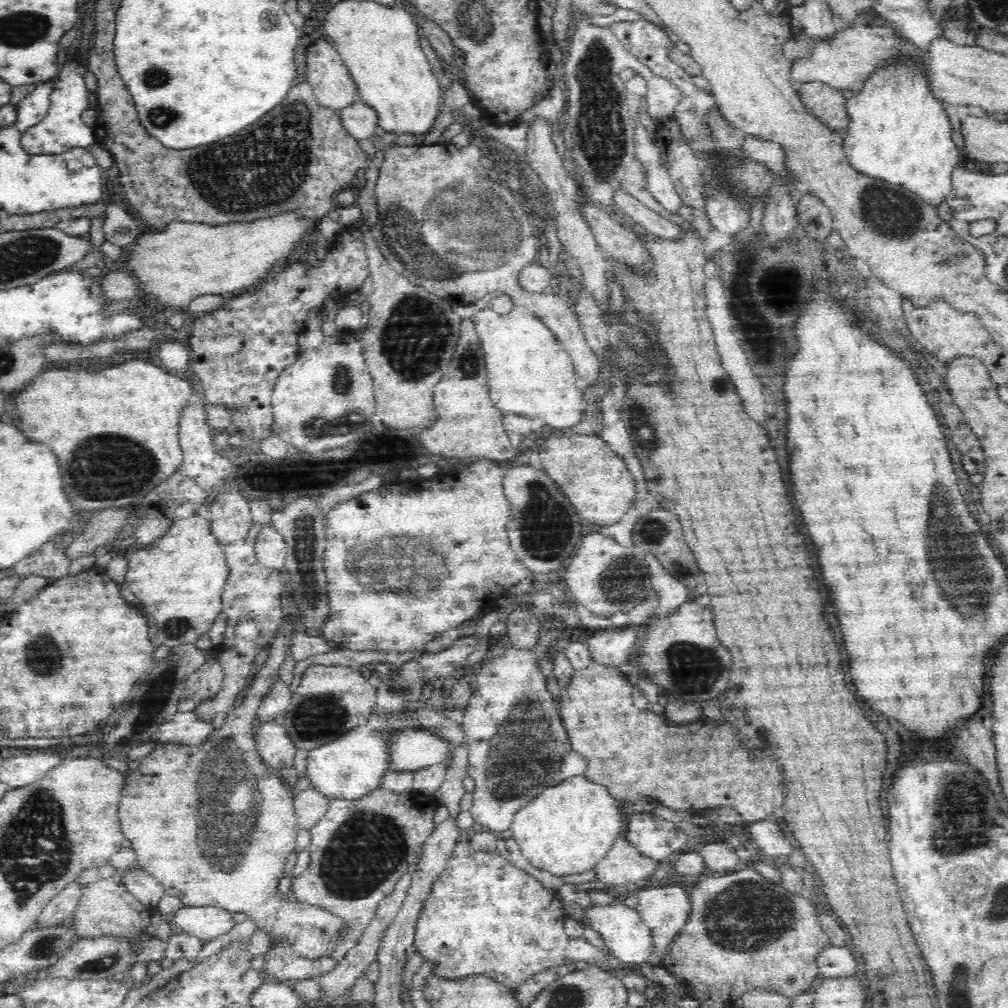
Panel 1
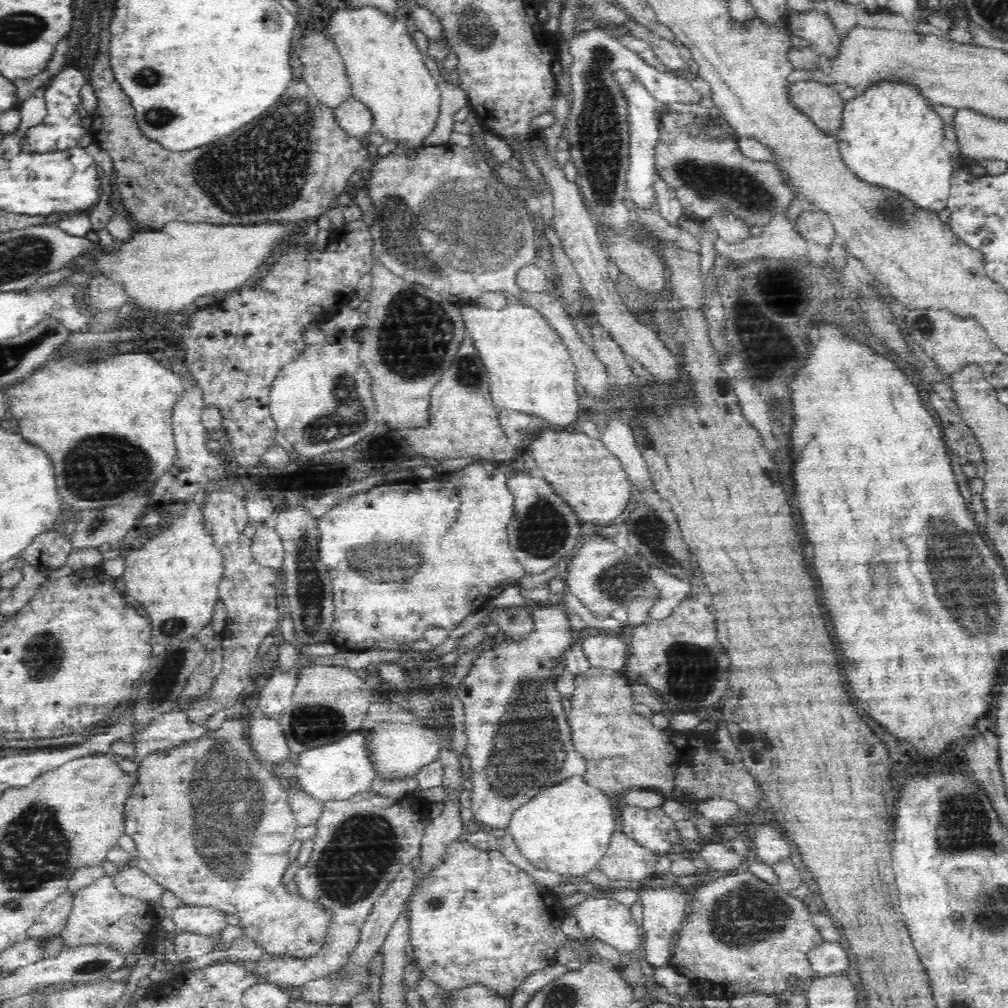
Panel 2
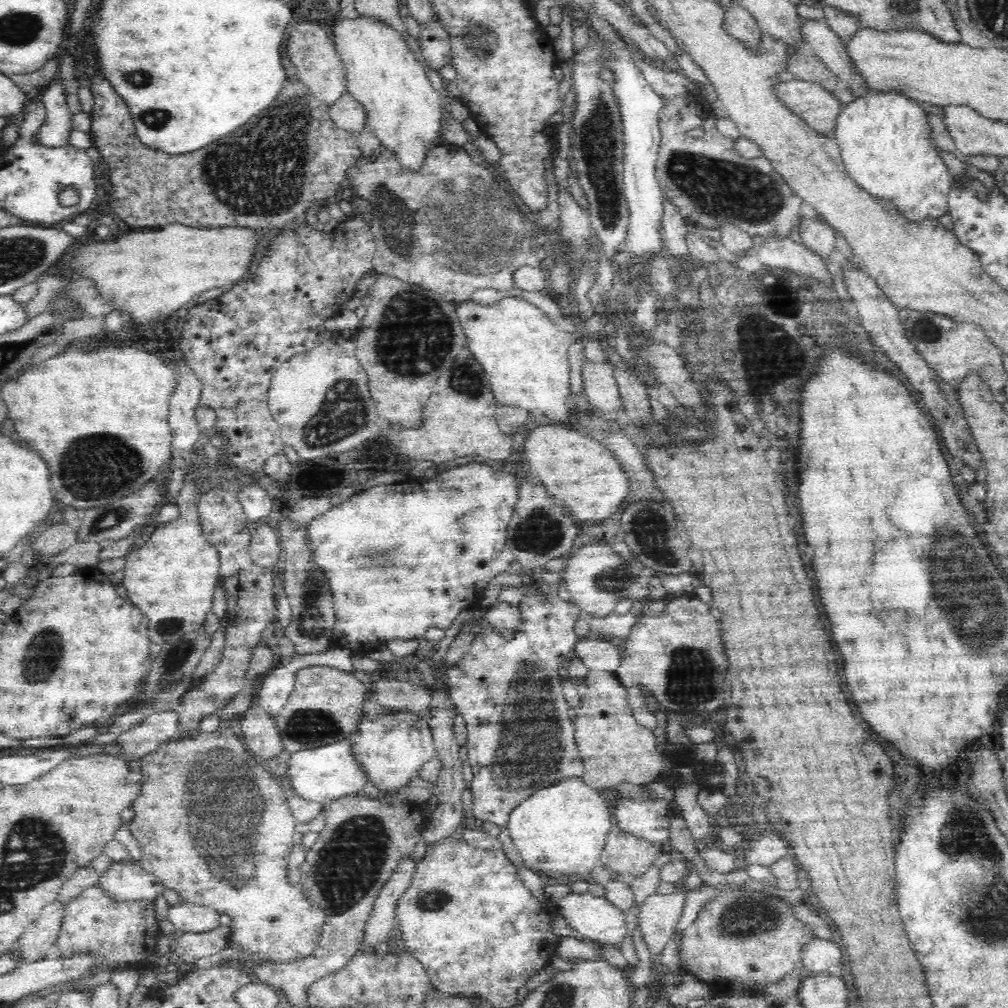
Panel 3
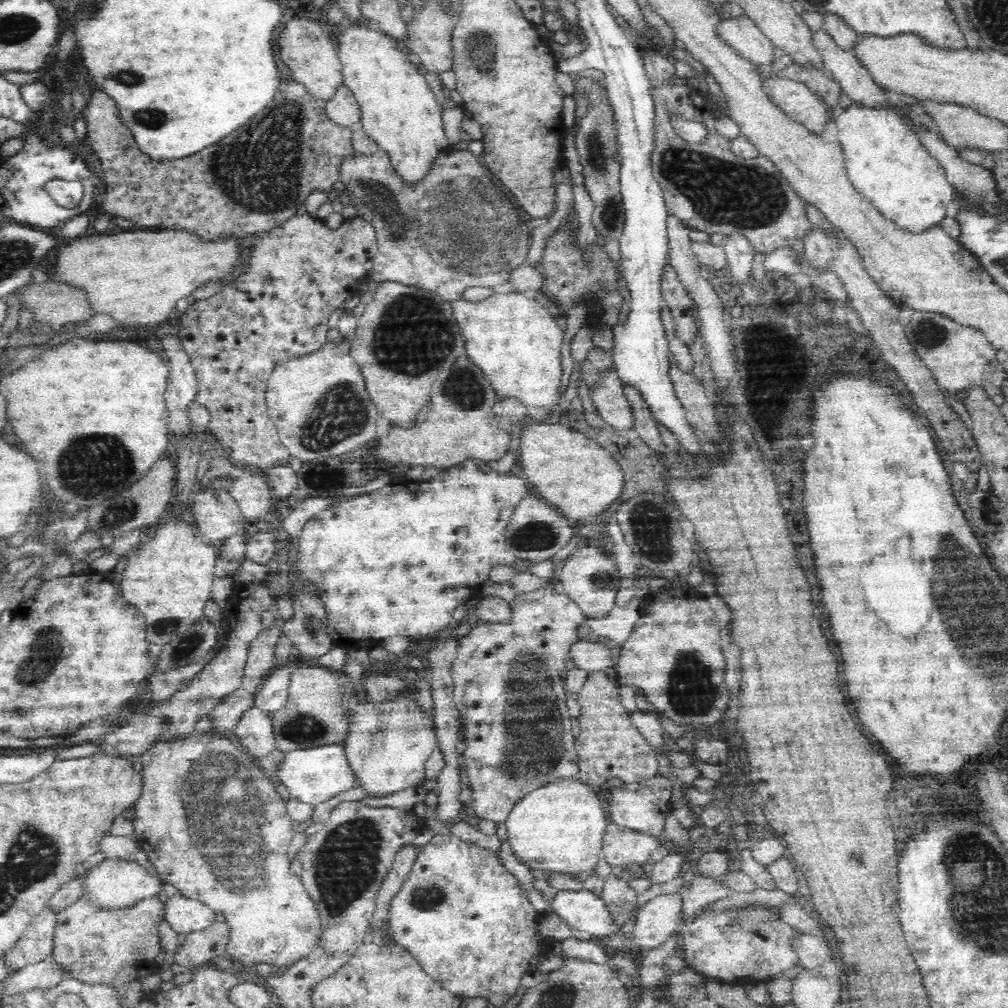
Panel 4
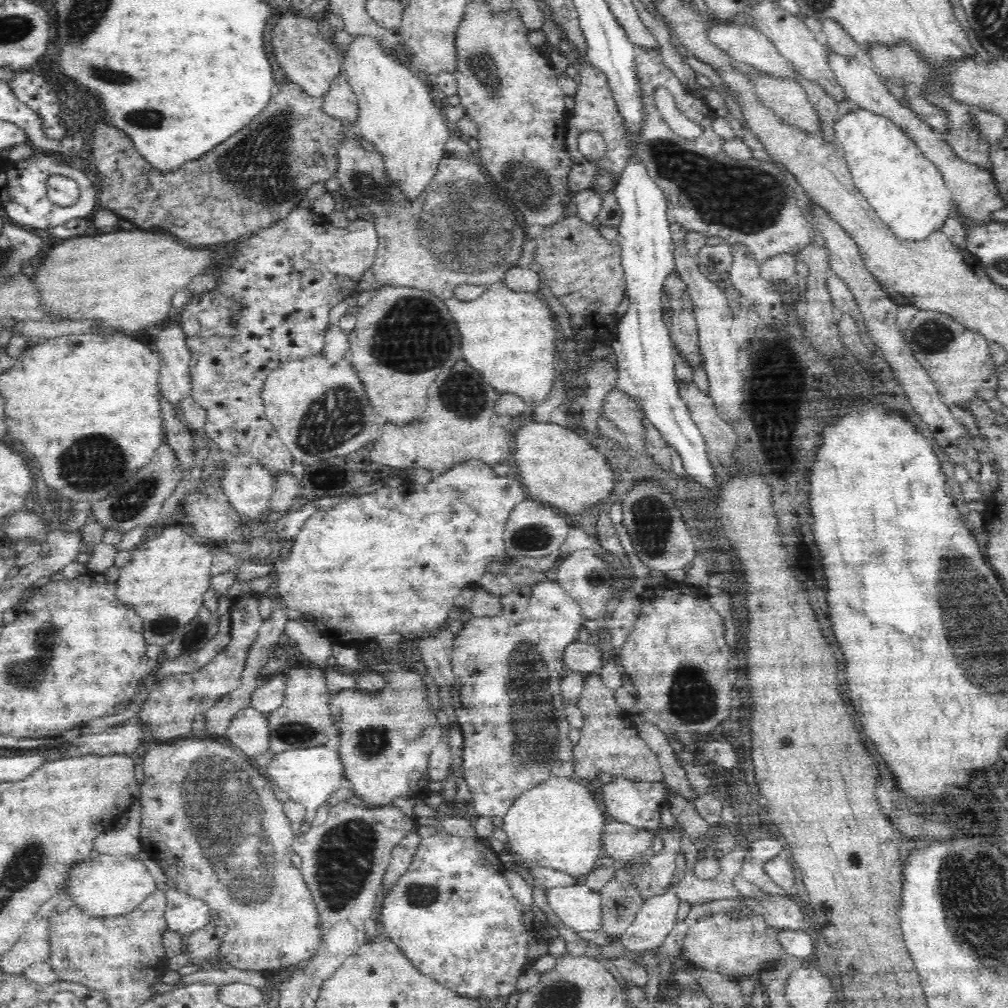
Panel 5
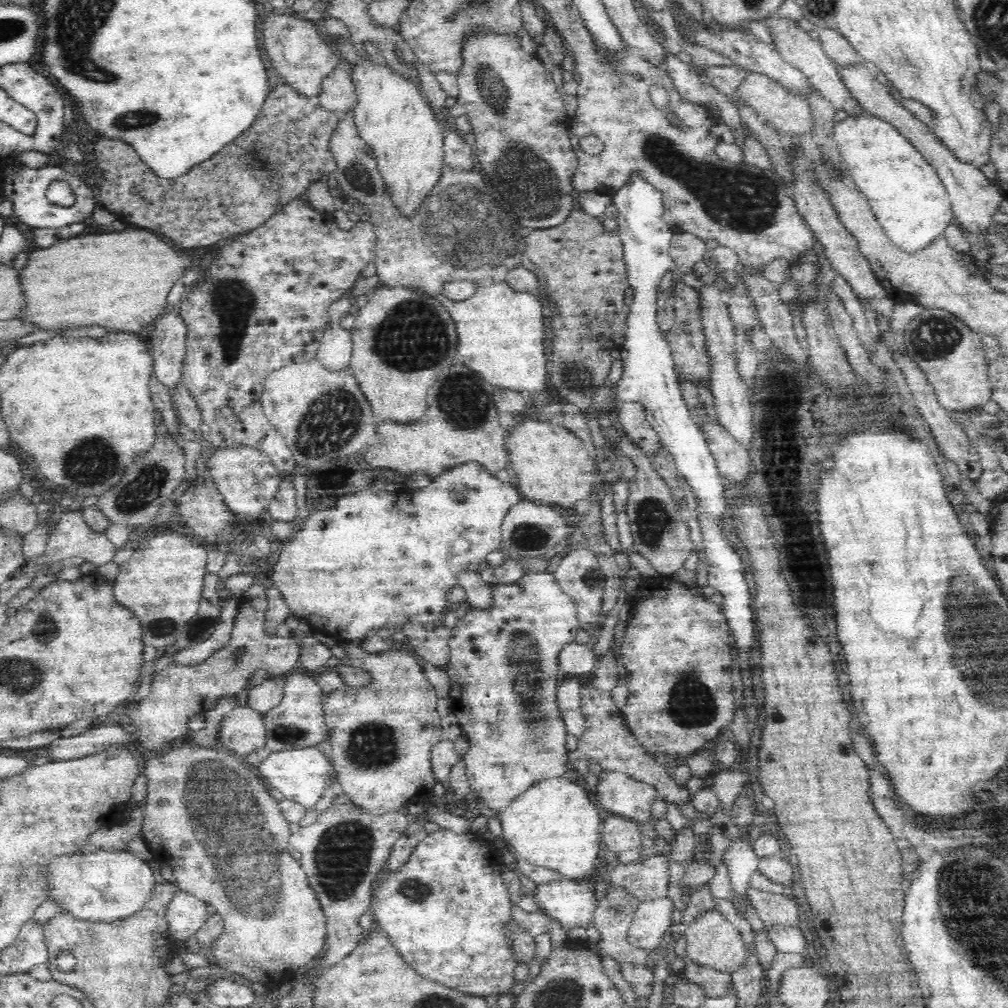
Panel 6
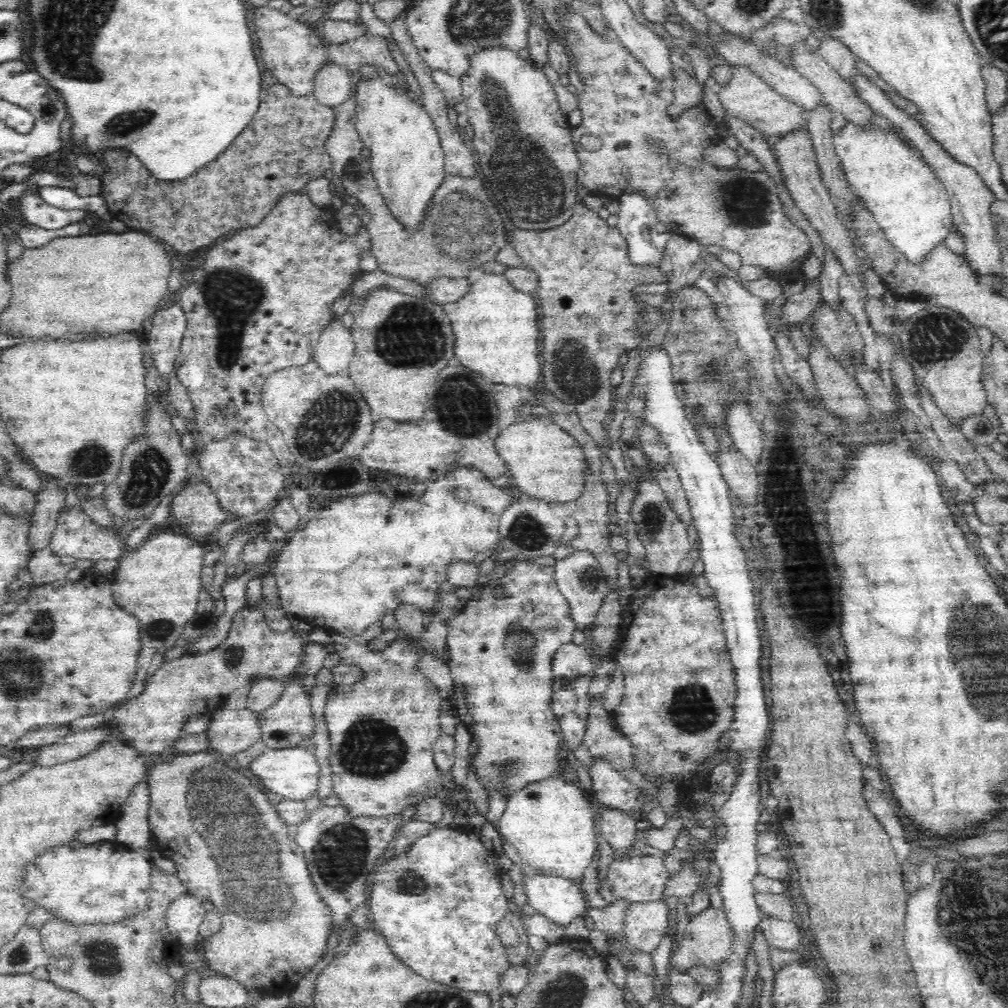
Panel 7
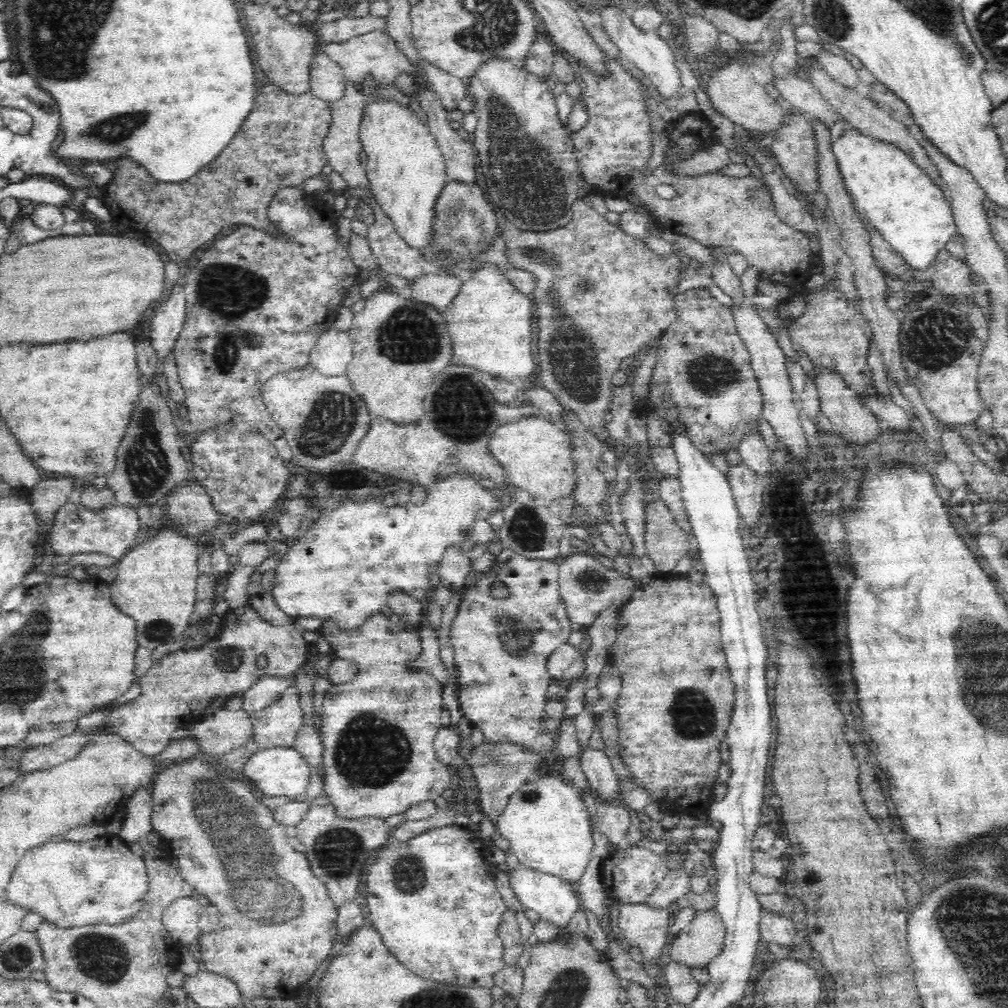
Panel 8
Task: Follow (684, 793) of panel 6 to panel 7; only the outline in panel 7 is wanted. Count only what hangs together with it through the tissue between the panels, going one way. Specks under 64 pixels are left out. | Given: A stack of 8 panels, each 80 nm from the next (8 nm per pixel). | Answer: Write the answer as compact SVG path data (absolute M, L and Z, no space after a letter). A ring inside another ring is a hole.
M591 698L592 706L590 706L586 724L583 744L588 748L590 754L594 757L602 757L606 759L612 767L618 770L633 770L633 756L631 754L631 742L623 737L623 734L617 729L611 716L614 712L600 708L601 698Z

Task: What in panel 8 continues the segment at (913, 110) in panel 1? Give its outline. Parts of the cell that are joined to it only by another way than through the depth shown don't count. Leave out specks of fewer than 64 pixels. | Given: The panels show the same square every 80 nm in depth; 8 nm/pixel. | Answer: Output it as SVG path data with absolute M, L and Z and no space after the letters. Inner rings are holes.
M851 126L844 130L842 136L833 142L831 147L838 163L844 188L851 198L851 207L854 212L866 222L867 226L875 228L875 232L890 245L892 250L896 250L908 268L917 272L925 272L946 249L948 242L961 239L944 193L902 150L887 142L868 138Z

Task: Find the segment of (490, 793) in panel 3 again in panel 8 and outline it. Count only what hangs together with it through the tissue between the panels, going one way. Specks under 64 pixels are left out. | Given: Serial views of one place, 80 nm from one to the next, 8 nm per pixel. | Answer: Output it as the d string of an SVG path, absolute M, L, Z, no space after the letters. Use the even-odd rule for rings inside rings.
M514 554L504 564L495 562L484 578L476 579L472 586L462 590L462 598L450 630L450 641L454 645L456 670L458 670L458 702L462 717L469 720L472 727L480 728L486 741L514 740L528 749L538 751L543 758L543 768L538 775L546 775L546 758L556 746L558 731L541 732L542 713L549 701L546 695L551 677L547 673L548 657L569 639L572 632L565 605L560 594L558 570L560 561L555 562L528 559ZM496 582L508 592L506 598L496 598Z

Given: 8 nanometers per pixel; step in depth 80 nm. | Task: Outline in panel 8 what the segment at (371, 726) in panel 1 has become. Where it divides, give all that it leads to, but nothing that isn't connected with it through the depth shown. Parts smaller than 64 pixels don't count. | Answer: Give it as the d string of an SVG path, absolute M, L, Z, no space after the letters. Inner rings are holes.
M293 747L260 749L250 755L242 774L263 796L300 796L309 781L309 766Z

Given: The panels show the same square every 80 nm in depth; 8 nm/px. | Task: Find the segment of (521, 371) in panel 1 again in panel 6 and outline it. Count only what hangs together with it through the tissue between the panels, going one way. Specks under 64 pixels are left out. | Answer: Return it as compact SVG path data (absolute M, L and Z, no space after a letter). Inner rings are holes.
M488 280L478 283L475 293L466 300L454 302L444 297L440 298L440 301L456 322L458 356L462 356L464 366L468 366L475 373L482 374L482 378L494 386L511 388L520 392L527 390L532 394L549 393L546 382L543 305L537 293L517 292L505 280L498 282Z

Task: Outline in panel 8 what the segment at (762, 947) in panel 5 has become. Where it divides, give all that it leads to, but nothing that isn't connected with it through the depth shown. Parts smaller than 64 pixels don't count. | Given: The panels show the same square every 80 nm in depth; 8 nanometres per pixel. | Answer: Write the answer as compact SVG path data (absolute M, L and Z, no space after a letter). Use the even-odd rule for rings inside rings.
M715 909L698 911L668 946L667 958L691 968L706 967L720 954L725 936L726 926Z

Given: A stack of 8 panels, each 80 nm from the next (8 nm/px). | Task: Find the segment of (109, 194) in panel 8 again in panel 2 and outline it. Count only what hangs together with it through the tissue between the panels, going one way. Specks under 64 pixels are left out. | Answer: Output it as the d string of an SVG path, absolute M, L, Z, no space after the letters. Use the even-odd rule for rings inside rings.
M102 30L100 49L94 58L90 74L91 85L98 100L98 108L91 117L90 132L94 135L97 145L110 156L114 164L116 184L122 198L122 210L133 227L148 226L159 231L172 221L188 222L188 224L204 222L215 226L278 223L286 227L303 220L315 220L320 216L319 214L326 213L336 204L351 175L359 170L366 160L373 159L362 145L361 139L350 136L336 122L333 109L320 102L302 80L294 79L282 94L284 110L280 120L272 120L272 118L264 120L264 126L246 124L242 128L242 136L240 130L236 130L234 134L212 142L210 146L202 146L198 150L181 153L166 150L157 142L142 136L130 99L126 98L126 94L122 94L122 90L118 90L118 83L114 81L112 76L114 72L110 70L108 56L106 56L106 46L108 46L108 32ZM276 130L280 132L278 136L282 146L268 146Z

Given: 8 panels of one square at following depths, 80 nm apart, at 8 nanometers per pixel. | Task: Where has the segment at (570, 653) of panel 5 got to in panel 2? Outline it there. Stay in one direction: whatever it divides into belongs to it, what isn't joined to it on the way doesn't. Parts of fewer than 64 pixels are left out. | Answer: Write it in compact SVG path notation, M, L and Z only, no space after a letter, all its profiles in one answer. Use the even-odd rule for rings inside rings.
M599 634L580 641L591 667L620 670L627 659L627 640L618 635Z

